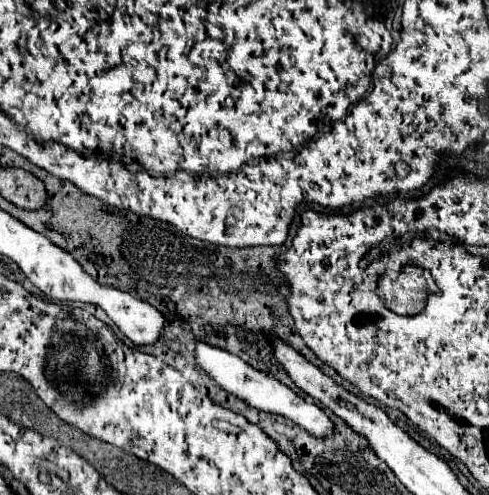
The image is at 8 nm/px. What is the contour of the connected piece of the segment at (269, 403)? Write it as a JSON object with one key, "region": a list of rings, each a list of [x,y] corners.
{"region":[[[197,341],[195,343],[195,365],[205,375],[209,375],[225,393],[241,399],[243,403],[247,403],[253,409],[267,411],[267,413],[273,413],[273,415],[283,415],[285,419],[293,421],[301,429],[309,431],[319,441],[323,441],[327,435],[331,435],[335,431],[335,425],[331,423],[331,419],[325,415],[325,411],[321,407],[317,407],[315,403],[307,401],[307,399],[303,399],[291,387],[283,385],[281,381],[277,381],[275,377],[271,377],[271,375],[267,375],[267,373],[263,373],[259,369],[253,369],[249,363],[241,361],[241,357],[237,357],[237,355],[233,355],[233,353],[221,349],[221,347]]]}

